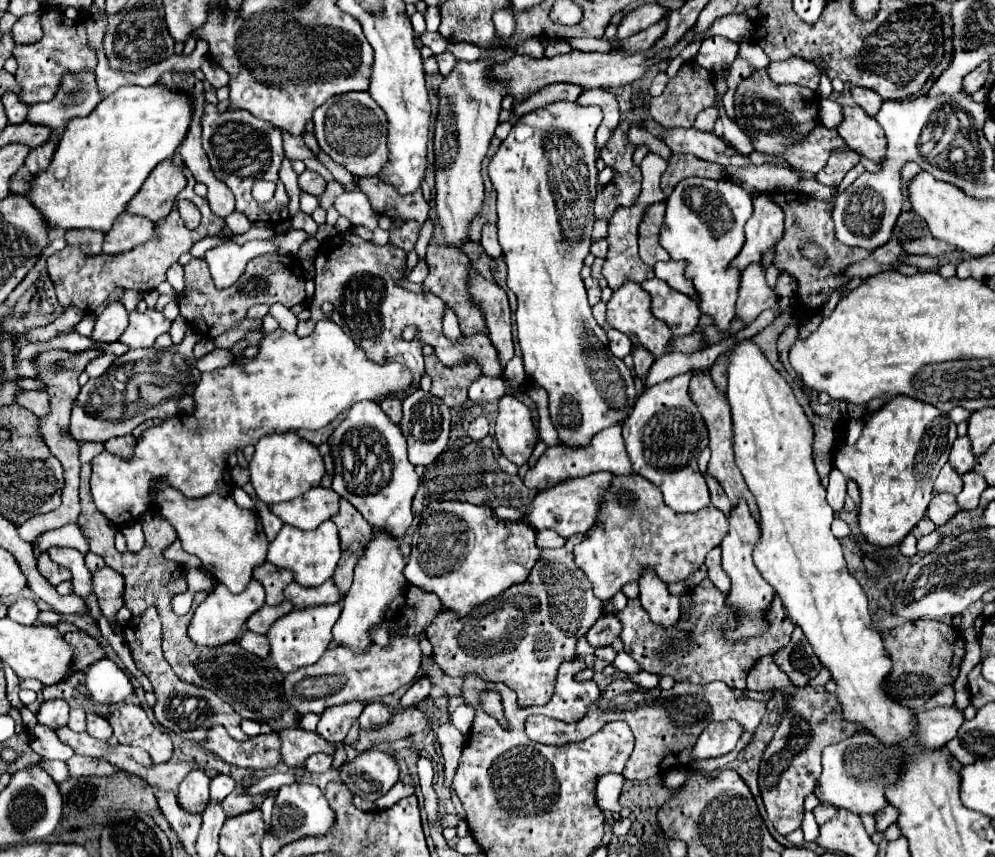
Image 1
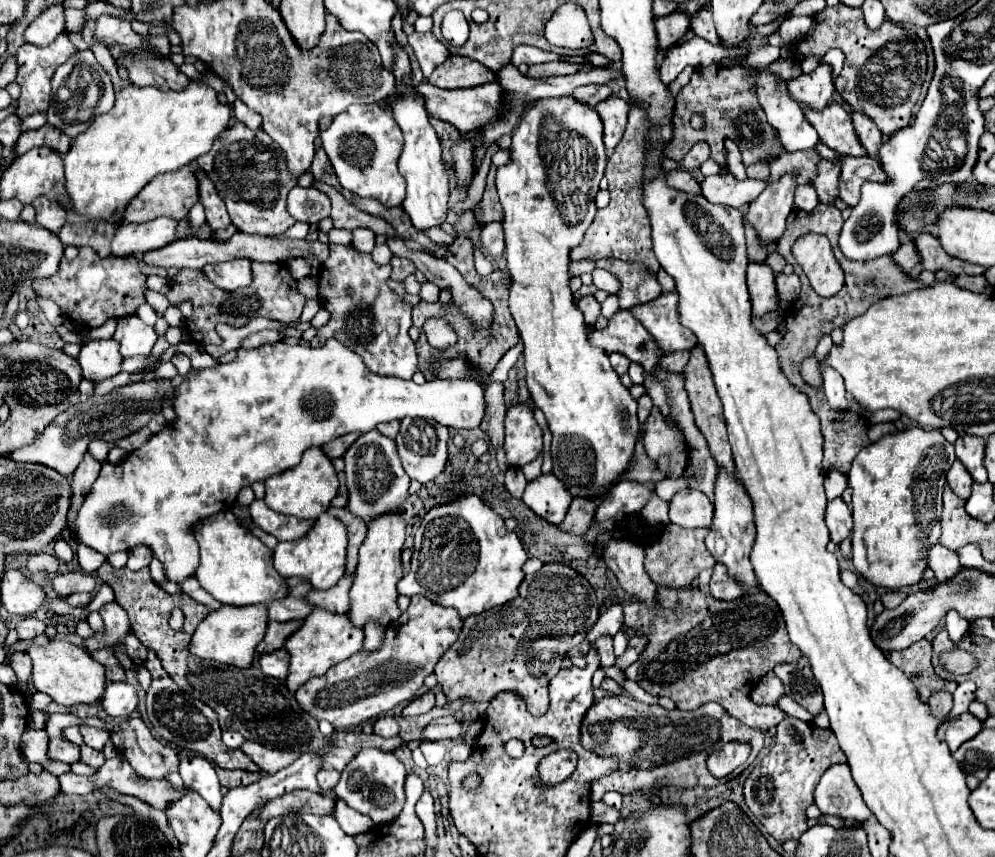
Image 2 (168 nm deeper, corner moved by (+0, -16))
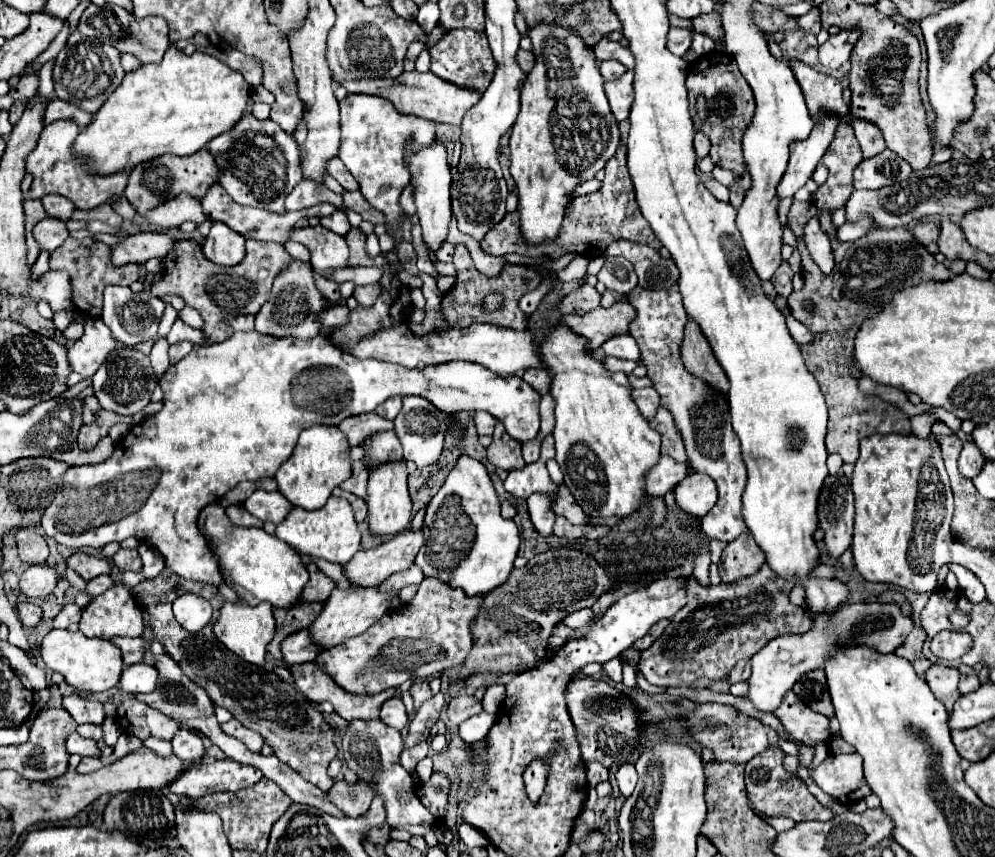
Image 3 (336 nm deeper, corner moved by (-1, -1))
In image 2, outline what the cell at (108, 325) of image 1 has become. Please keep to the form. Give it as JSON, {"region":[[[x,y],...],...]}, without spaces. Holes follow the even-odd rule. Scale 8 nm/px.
{"region":[[[107,338],[107,340],[91,340],[83,344],[77,360],[83,368],[83,378],[101,382],[121,372],[119,366],[123,358],[119,354],[119,342]]]}

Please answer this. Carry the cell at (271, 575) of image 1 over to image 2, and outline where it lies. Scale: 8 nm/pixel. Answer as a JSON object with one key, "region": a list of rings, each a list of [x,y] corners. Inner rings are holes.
{"region":[[[289,578],[287,580],[289,592],[285,598],[281,600],[273,600],[269,602],[269,620],[277,620],[277,622],[289,622],[289,620],[305,620],[305,616],[309,616],[309,612],[313,608],[309,608],[309,604],[305,604],[305,592],[309,592],[309,584],[305,584],[305,580],[301,578]]]}

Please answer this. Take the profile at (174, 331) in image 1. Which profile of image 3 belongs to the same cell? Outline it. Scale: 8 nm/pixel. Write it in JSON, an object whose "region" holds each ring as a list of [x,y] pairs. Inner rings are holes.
{"region":[[[182,341],[182,343],[170,345],[170,363],[180,361],[188,351],[192,351],[192,343],[190,341]]]}

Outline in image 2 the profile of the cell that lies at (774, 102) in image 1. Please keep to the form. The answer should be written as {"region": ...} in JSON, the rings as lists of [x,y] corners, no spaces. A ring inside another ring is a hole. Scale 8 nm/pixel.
{"region":[[[711,64],[707,68],[697,68],[691,74],[689,84],[679,92],[675,114],[673,114],[673,138],[665,148],[665,156],[681,162],[685,158],[685,146],[693,146],[699,140],[709,142],[711,158],[721,164],[721,142],[725,138],[733,138],[743,154],[745,166],[773,160],[775,156],[783,154],[785,148],[779,142],[779,134],[773,126],[769,126],[765,112],[757,100],[757,90],[753,86],[753,76],[745,68],[721,68],[721,64]],[[691,114],[701,114],[705,126],[695,130],[689,120]]]}

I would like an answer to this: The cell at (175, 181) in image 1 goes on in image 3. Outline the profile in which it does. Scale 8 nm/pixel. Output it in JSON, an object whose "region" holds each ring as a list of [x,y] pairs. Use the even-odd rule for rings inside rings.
{"region":[[[200,149],[190,157],[162,155],[162,157],[156,157],[154,161],[144,161],[132,169],[124,195],[132,203],[132,207],[138,211],[138,215],[144,215],[156,209],[158,205],[178,197],[180,193],[190,193],[192,197],[202,199],[208,187],[218,183],[218,173],[220,169],[216,165],[216,159],[208,149]]]}

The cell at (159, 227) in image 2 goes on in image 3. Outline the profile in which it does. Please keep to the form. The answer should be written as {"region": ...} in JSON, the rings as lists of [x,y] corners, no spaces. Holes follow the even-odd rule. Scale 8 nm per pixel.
{"region":[[[182,193],[170,201],[166,201],[164,205],[152,209],[150,213],[144,215],[150,223],[170,229],[170,227],[178,227],[184,221],[192,221],[196,225],[202,225],[204,221],[208,221],[208,215],[202,209],[200,199],[192,199],[190,195]]]}

